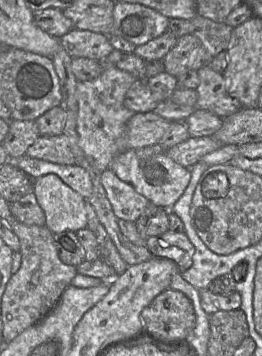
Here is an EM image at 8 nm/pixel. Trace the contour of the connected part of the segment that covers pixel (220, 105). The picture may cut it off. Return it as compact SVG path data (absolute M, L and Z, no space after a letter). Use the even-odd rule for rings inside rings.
M205 66L198 70L198 77L199 86L196 89L198 109L225 119L242 108L240 102L230 95L223 74L217 73L210 66Z

